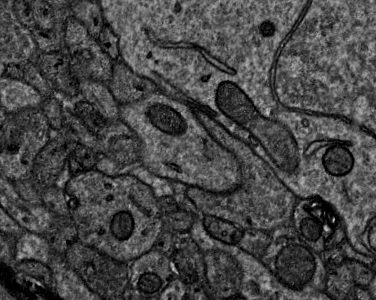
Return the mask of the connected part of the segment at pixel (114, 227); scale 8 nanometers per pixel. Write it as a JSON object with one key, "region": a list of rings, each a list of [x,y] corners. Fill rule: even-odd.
{"region":[[[85,169],[70,178],[65,192],[68,195],[70,216],[77,228],[78,240],[118,262],[130,264],[154,249],[156,240],[164,231],[164,213],[151,187],[130,174],[110,177],[96,169]]]}

